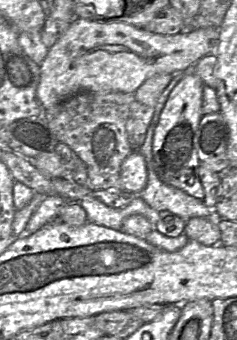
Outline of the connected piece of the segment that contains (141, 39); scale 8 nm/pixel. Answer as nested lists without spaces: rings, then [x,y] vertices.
[[[76,18],[65,34],[49,49],[40,65],[41,80],[36,97],[45,113],[80,91],[134,93],[141,84],[157,74],[177,74],[188,71],[202,57],[211,54],[219,41],[219,28],[206,27],[189,33],[161,35],[143,28],[120,22],[105,23]]]

